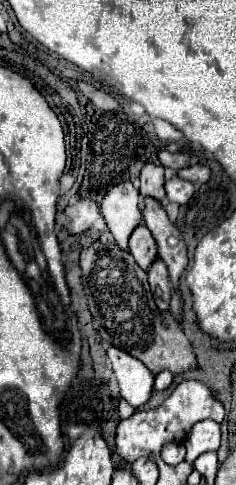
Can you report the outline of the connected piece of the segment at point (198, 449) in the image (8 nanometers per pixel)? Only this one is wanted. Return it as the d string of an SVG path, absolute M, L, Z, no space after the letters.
M198 421L190 429L190 435L186 439L186 461L192 465L196 457L204 451L216 451L220 447L220 425L216 421Z

